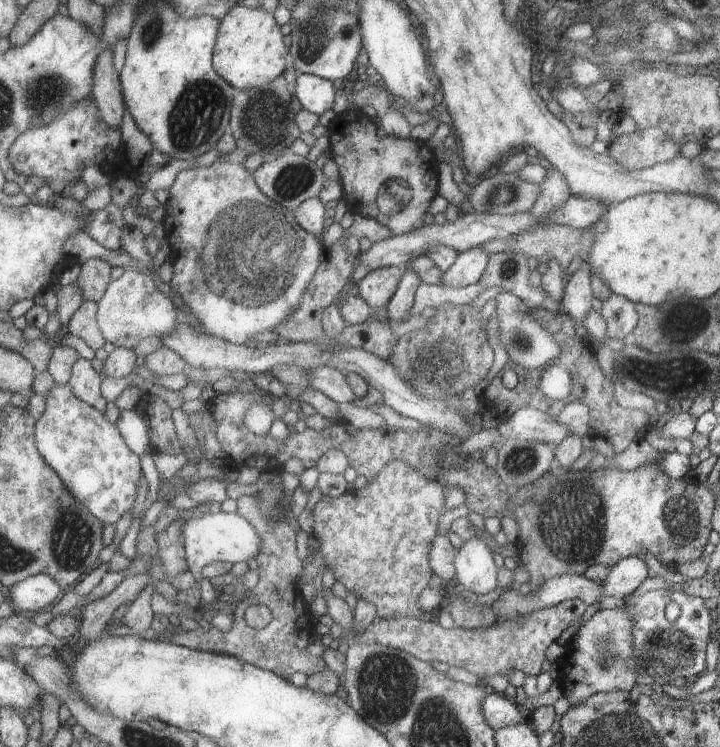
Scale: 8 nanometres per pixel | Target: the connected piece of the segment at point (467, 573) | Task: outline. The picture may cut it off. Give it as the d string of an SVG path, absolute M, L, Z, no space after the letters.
M476 537L463 542L456 554L454 566L458 589L469 590L479 596L488 594L498 586L498 567L494 563L494 553Z

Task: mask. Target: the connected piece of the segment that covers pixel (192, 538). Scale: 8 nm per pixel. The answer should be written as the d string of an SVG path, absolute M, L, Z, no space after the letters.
M219 511L214 514L202 514L198 518L190 518L182 526L182 536L185 539L185 559L187 568L196 581L201 580L201 570L212 562L230 562L232 564L248 562L260 554L263 541L256 532L255 525L237 513Z

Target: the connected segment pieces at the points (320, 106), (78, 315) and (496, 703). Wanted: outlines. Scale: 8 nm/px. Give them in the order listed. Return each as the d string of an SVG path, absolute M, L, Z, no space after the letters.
M300 73L293 87L296 88L296 98L308 112L321 115L334 106L334 96L337 90L331 80Z
M83 301L68 322L69 332L74 334L74 338L80 337L95 351L103 348L106 341L98 327L97 310L97 303Z
M492 689L484 696L483 714L496 731L510 724L522 724L528 718L524 709Z

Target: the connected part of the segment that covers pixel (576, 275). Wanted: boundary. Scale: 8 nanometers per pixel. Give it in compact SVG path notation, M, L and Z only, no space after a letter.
M587 261L570 276L566 282L560 309L562 313L568 313L576 322L584 322L588 312L593 309L592 298L594 298L592 286L592 268Z

